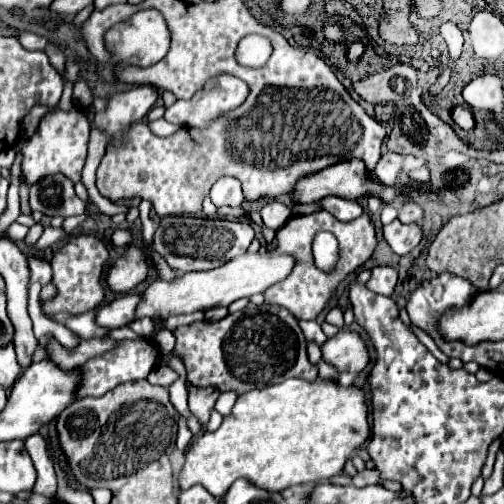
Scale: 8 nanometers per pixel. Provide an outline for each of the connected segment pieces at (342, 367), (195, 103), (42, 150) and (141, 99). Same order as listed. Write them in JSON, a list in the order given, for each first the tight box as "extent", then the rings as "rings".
[{"extent":[321,331,369,373],"rings":[[[339,331],[335,337],[327,339],[321,347],[323,361],[333,365],[339,373],[351,371],[359,373],[369,363],[369,353],[365,343],[353,331]]]},{"extent":[165,75,249,127],"rings":[[[219,75],[211,79],[199,93],[189,101],[175,101],[165,109],[165,119],[179,127],[205,127],[225,111],[239,107],[249,95],[249,87],[233,77]]]},{"extent":[19,111,89,187],"rings":[[[57,111],[45,115],[39,123],[39,129],[33,137],[23,139],[19,143],[19,149],[23,151],[23,179],[31,187],[35,181],[41,181],[43,177],[51,177],[55,173],[63,173],[73,183],[81,181],[81,171],[87,159],[87,141],[89,141],[89,123],[85,119],[85,113],[75,111]]]},{"extent":[95,85,159,137],"rings":[[[137,85],[129,91],[115,93],[107,101],[107,109],[95,115],[95,123],[107,133],[107,137],[119,135],[127,125],[143,119],[155,105],[159,93],[151,85]]]}]

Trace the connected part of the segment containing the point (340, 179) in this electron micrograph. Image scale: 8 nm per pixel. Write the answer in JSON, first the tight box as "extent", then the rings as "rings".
{"extent":[293,159,395,203],"rings":[[[349,159],[349,161],[341,161],[335,163],[327,169],[321,169],[319,173],[311,173],[307,177],[301,177],[295,187],[293,187],[293,203],[313,203],[319,201],[323,197],[335,195],[335,197],[345,197],[345,199],[359,199],[365,195],[377,195],[381,201],[385,203],[395,203],[395,187],[387,187],[387,185],[379,185],[373,179],[365,177],[365,165],[359,159]]]}

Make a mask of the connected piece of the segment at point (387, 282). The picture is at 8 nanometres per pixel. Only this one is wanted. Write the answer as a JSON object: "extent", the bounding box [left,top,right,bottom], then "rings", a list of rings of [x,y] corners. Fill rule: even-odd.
{"extent":[365,265,397,295],"rings":[[[375,265],[371,267],[371,279],[365,283],[365,287],[379,295],[391,295],[397,285],[397,271],[389,265]]]}

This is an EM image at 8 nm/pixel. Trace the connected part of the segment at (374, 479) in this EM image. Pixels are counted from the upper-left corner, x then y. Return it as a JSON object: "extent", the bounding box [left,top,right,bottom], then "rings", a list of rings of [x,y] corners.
{"extent":[352,469,380,488],"rings":[[[365,469],[352,477],[352,483],[358,488],[368,485],[376,485],[379,483],[379,480],[380,473],[377,469]]]}

